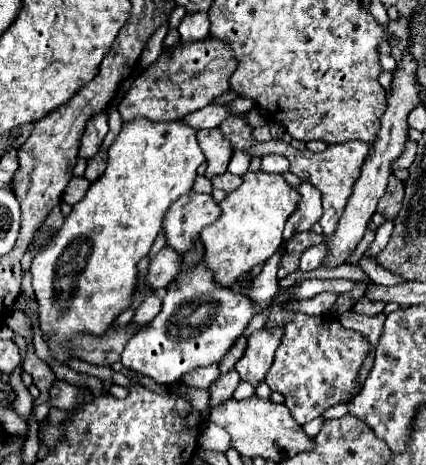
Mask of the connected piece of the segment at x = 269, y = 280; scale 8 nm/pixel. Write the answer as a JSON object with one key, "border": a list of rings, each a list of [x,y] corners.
{"border":[[[284,244],[278,248],[278,252],[262,266],[262,272],[254,278],[252,282],[252,290],[248,292],[248,296],[256,302],[256,312],[264,310],[268,306],[268,302],[274,298],[274,294],[278,292],[278,278],[276,278],[276,272],[280,268],[280,262],[282,262],[282,256],[284,256],[286,248]]]}

